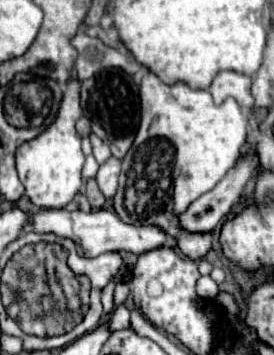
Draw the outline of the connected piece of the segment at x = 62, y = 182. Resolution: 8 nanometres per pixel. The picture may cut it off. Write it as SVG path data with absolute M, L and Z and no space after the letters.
M70 79L54 123L44 133L34 137L32 141L26 141L24 145L20 145L18 151L16 151L16 169L18 169L20 181L26 187L28 199L36 207L62 209L74 199L74 195L82 187L80 171L82 171L82 165L84 165L84 153L80 149L80 135L74 129L80 115L82 115L80 81Z

